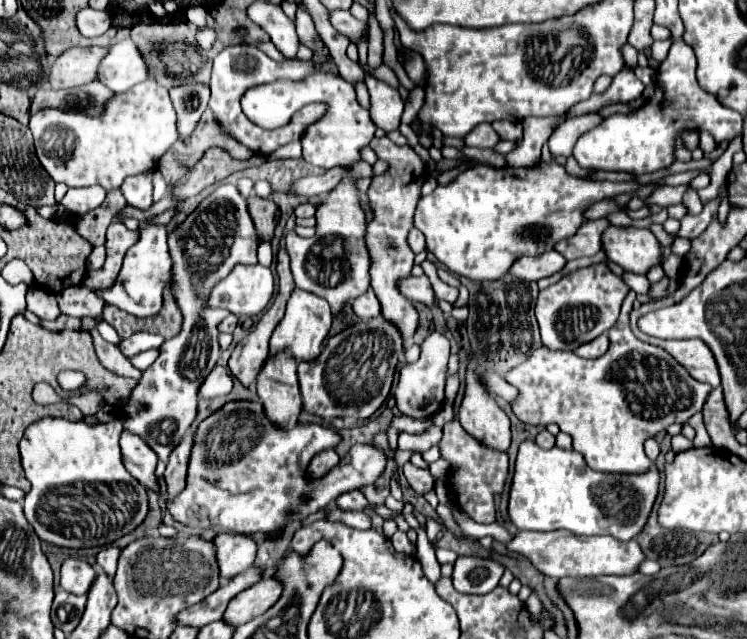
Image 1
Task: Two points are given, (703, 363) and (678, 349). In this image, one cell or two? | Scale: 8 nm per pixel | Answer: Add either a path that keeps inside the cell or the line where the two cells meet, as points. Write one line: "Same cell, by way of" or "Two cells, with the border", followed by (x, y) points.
Same cell, by way of (694, 361)

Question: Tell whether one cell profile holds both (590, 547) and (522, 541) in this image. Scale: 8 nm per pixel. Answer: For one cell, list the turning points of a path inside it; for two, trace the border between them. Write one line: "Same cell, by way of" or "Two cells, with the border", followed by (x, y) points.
Same cell, by way of (540, 547)

